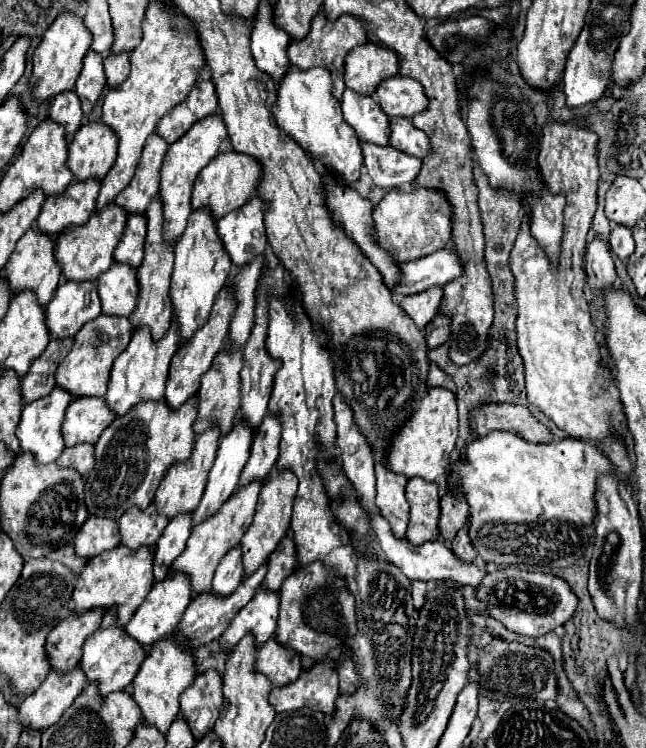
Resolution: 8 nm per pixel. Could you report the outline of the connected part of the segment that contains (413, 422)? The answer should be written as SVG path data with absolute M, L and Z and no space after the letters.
M431 387L429 395L421 401L421 407L411 415L407 425L401 427L393 445L389 449L389 469L405 475L407 479L421 477L427 483L433 483L449 473L453 451L459 435L459 419L457 419L457 395L449 389Z

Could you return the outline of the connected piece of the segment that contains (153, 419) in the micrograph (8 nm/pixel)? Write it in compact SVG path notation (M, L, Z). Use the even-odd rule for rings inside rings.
M193 395L191 399L187 399L187 403L183 403L183 407L179 407L179 409L171 409L165 403L165 399L141 401L141 403L137 403L137 407L133 407L133 411L125 413L123 417L117 417L103 431L103 435L95 443L97 463L95 463L93 471L85 477L85 485L89 487L89 495L85 495L85 497L87 497L87 507L89 507L91 515L105 515L105 517L117 521L127 511L127 507L137 505L137 507L145 509L153 501L153 495L155 495L161 479L165 477L167 469L177 461L189 459L189 455L191 455L191 449L195 443L193 423L197 419L197 405L199 405L199 395Z

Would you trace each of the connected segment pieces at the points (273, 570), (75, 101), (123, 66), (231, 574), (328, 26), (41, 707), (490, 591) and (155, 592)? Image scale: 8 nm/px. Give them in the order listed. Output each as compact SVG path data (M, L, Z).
M285 535L273 555L269 557L269 573L265 575L263 587L269 587L271 591L279 591L285 577L289 577L297 567L297 549L291 535Z
M73 89L63 91L61 95L57 95L53 99L51 109L49 109L49 119L61 121L61 125L65 125L65 129L67 129L67 135L75 135L75 131L83 123L83 111L81 111L79 97L75 95Z
M109 53L103 63L109 87L119 87L129 77L129 53Z
M233 547L219 563L213 577L213 593L231 595L243 579L243 551L241 547Z
M319 11L315 17L313 17L313 23L311 23L311 31L305 39L299 39L299 41L293 41L289 45L289 61L299 67L299 69L311 69L311 67L317 67L317 65L325 65L331 69L331 77L333 77L333 95L337 99L341 99L343 95L343 89L345 89L345 83L343 83L343 73L345 73L345 57L351 49L355 49L357 45L363 45L367 43L369 37L367 37L367 31L365 31L365 25L359 17L353 17L353 15L343 15L339 17L337 21L329 21L327 15L323 11Z
M81 667L67 673L51 671L41 687L19 705L19 721L27 729L47 729L71 707L77 695L87 685L87 677Z
M513 567L489 573L481 587L477 587L477 597L487 603L489 615L499 619L507 629L529 637L541 637L553 631L557 625L569 621L577 609L577 595L565 579Z
M171 571L163 581L155 583L151 593L147 595L145 603L141 603L141 607L137 609L137 613L133 615L133 619L125 625L125 631L135 637L139 643L153 645L157 639L161 639L163 635L173 633L173 629L179 625L181 615L185 613L185 607L189 607L189 599L193 599L193 589L191 589L191 579L187 573L181 571Z

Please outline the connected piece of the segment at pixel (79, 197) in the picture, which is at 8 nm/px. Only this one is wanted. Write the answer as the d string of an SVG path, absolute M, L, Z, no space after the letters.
M87 179L73 183L59 195L49 195L41 207L37 227L49 235L61 233L67 225L81 225L95 213L101 179Z

